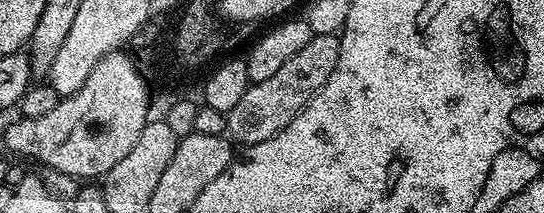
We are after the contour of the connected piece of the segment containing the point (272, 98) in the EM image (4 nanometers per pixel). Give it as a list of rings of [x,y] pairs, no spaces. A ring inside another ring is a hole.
[[[313,35],[291,59],[268,81],[251,83],[250,88],[240,97],[240,101],[231,111],[226,112],[226,130],[235,144],[246,143],[247,148],[255,147],[260,141],[276,137],[324,89],[324,81],[332,77],[336,61],[340,57],[340,38],[335,35]]]

